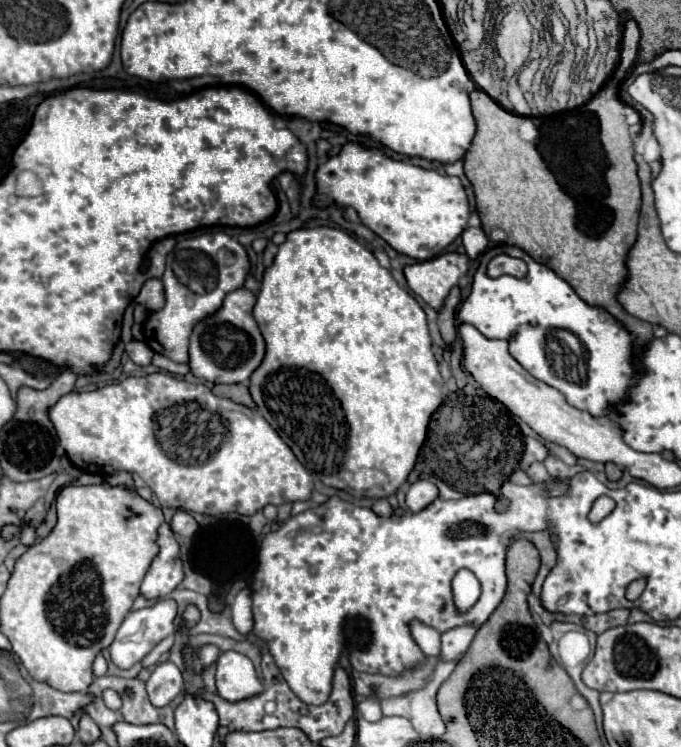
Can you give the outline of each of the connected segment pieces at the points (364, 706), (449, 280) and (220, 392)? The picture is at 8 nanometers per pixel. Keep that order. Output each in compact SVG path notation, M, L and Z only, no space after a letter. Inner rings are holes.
M371 694L371 696L367 696L365 700L357 702L355 710L357 710L359 716L363 716L363 718L369 720L369 722L377 722L377 720L383 718L383 714L381 714L381 704L379 704L379 700L377 700L375 694Z
M441 254L431 262L419 262L405 268L409 288L421 296L433 310L441 310L445 296L467 274L469 258L465 254Z
M217 384L211 388L217 396L225 396L233 402L239 402L243 406L249 406L249 408L255 408L255 402L251 400L251 394L247 390L245 384Z

